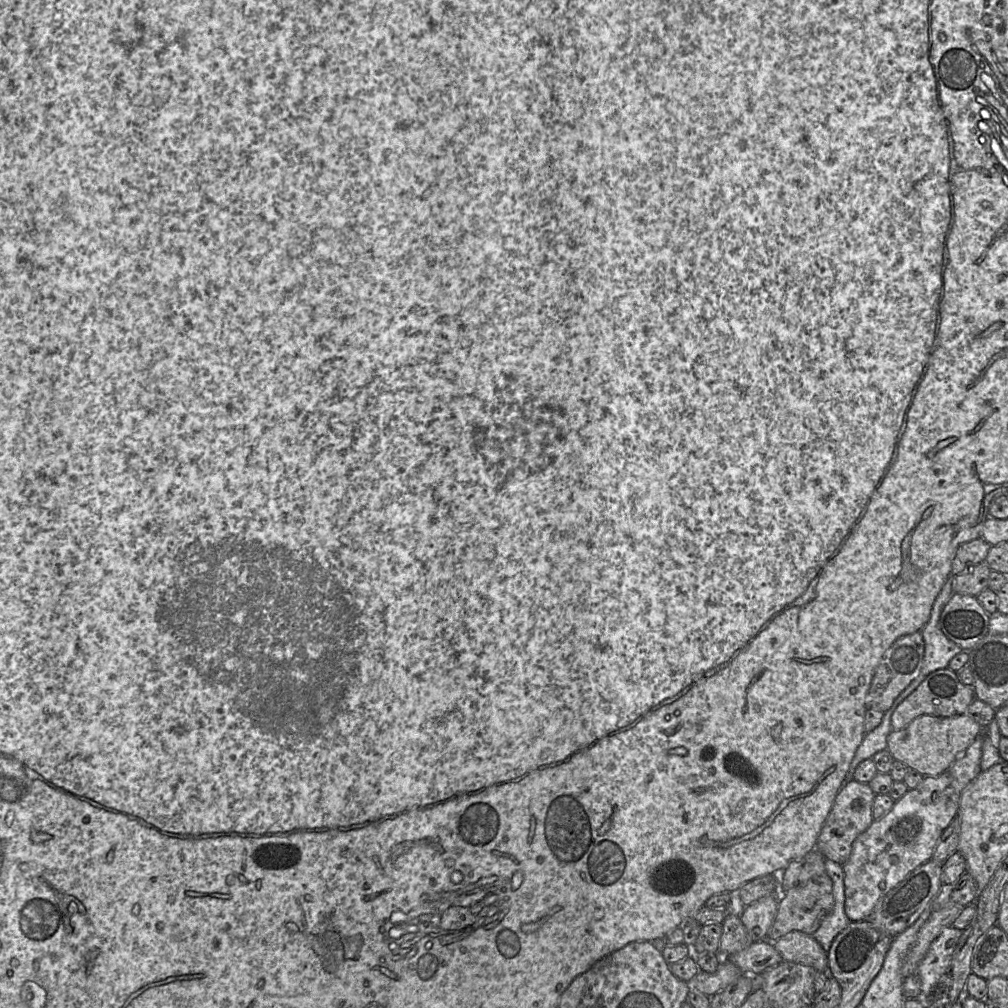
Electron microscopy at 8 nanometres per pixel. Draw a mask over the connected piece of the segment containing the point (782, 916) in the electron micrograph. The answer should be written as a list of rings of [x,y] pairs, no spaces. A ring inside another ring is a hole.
[[[826,873],[815,876],[800,886],[781,892],[777,914],[767,935],[767,940],[770,942],[775,942],[793,931],[813,935],[834,906],[833,883]]]

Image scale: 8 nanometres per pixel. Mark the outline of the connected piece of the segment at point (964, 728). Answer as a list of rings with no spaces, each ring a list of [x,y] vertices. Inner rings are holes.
[[[966,714],[950,717],[921,715],[904,729],[892,730],[889,733],[887,750],[894,760],[905,763],[924,777],[938,776],[954,763],[982,730],[983,728]]]

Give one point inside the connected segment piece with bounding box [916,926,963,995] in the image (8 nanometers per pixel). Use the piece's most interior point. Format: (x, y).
(935, 963)

